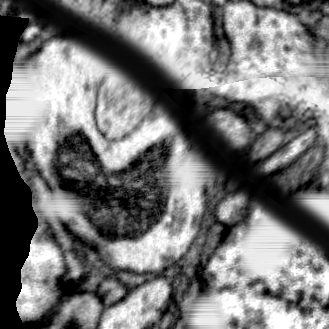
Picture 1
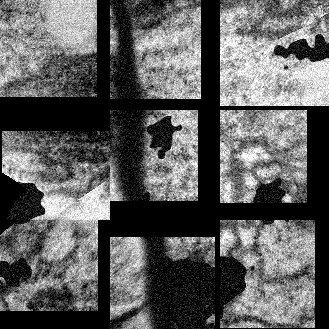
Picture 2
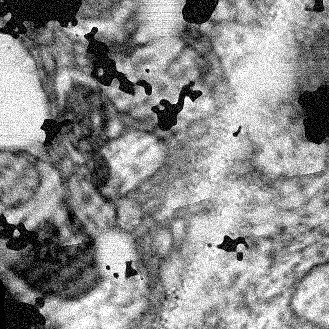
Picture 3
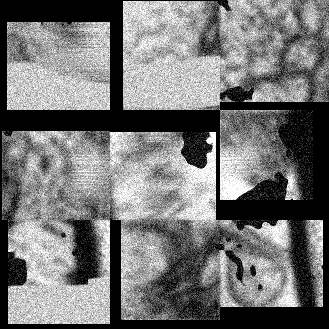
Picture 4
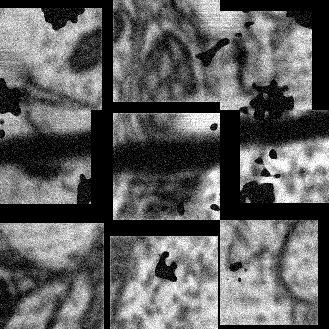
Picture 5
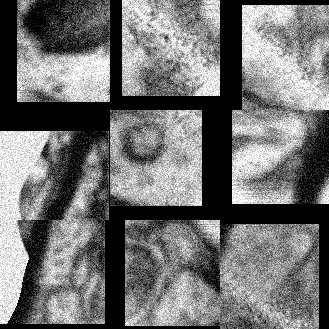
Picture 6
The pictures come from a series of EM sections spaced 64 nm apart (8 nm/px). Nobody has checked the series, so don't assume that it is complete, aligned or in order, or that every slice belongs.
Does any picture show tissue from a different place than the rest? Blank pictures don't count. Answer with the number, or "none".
2

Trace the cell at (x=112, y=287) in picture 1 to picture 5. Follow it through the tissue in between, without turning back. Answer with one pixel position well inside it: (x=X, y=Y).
(x=25, y=282)

